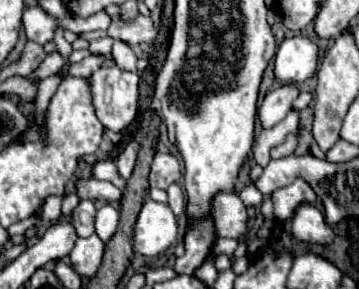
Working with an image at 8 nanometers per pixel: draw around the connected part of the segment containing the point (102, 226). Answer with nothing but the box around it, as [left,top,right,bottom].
[96,203,118,241]

